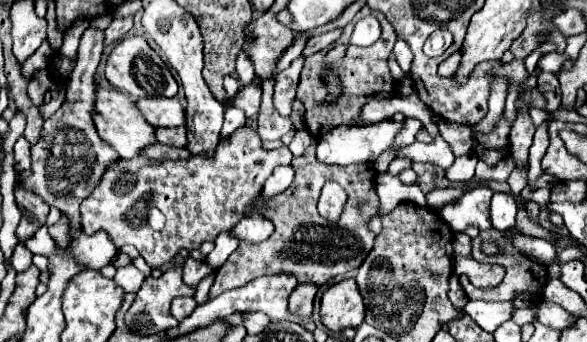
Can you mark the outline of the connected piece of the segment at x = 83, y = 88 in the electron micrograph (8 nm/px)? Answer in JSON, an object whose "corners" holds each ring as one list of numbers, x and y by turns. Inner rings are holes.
{"corners":[[88,27,80,39,78,47,78,59,76,67,72,71,68,89,66,89,66,101,62,107,44,121,42,137,32,147,32,175,28,179,18,181,20,187,30,191,46,191,46,203,52,203,62,213,68,213,72,217,72,225,76,225,74,231,80,229,80,201,92,193,92,189,100,183,100,177,112,161,118,161,114,149,110,145,104,145,104,141,96,133,96,125,92,119,96,95,94,95,94,73,100,61,104,49,104,31,96,27]]}

